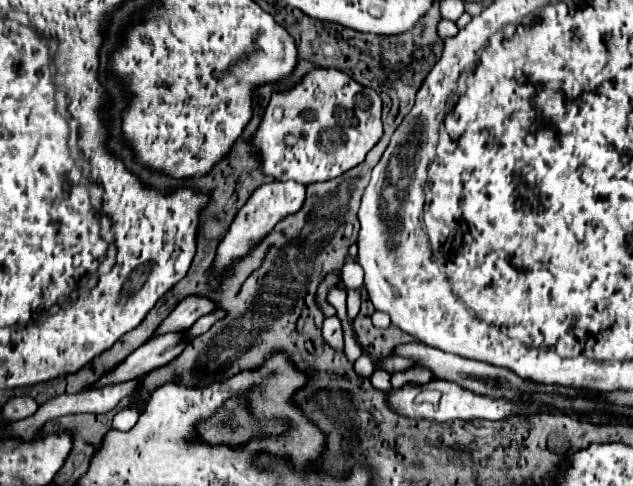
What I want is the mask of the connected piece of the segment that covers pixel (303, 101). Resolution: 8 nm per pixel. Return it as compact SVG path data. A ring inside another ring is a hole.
M314 68L306 76L302 76L294 88L286 92L272 92L272 98L264 110L262 122L250 144L256 148L262 172L272 176L274 180L294 180L304 186L314 182L324 182L338 178L340 174L348 172L350 168L358 166L366 154L374 148L374 144L382 138L382 100L380 96L356 80L352 80L346 72L336 68ZM282 108L282 118L274 118L274 110Z

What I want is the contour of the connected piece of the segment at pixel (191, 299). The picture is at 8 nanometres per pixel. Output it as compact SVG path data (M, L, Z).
M188 296L168 314L164 324L160 324L160 328L152 336L160 336L160 334L168 334L168 332L184 332L200 316L210 314L212 310L214 310L214 304L208 298L204 298L204 296Z

